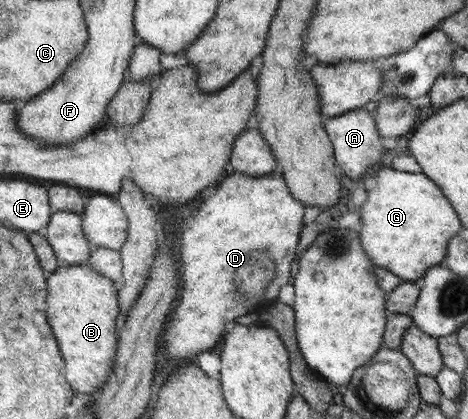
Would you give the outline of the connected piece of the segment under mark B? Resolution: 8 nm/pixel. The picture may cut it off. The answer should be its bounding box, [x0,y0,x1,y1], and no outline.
[28,232,119,394]

